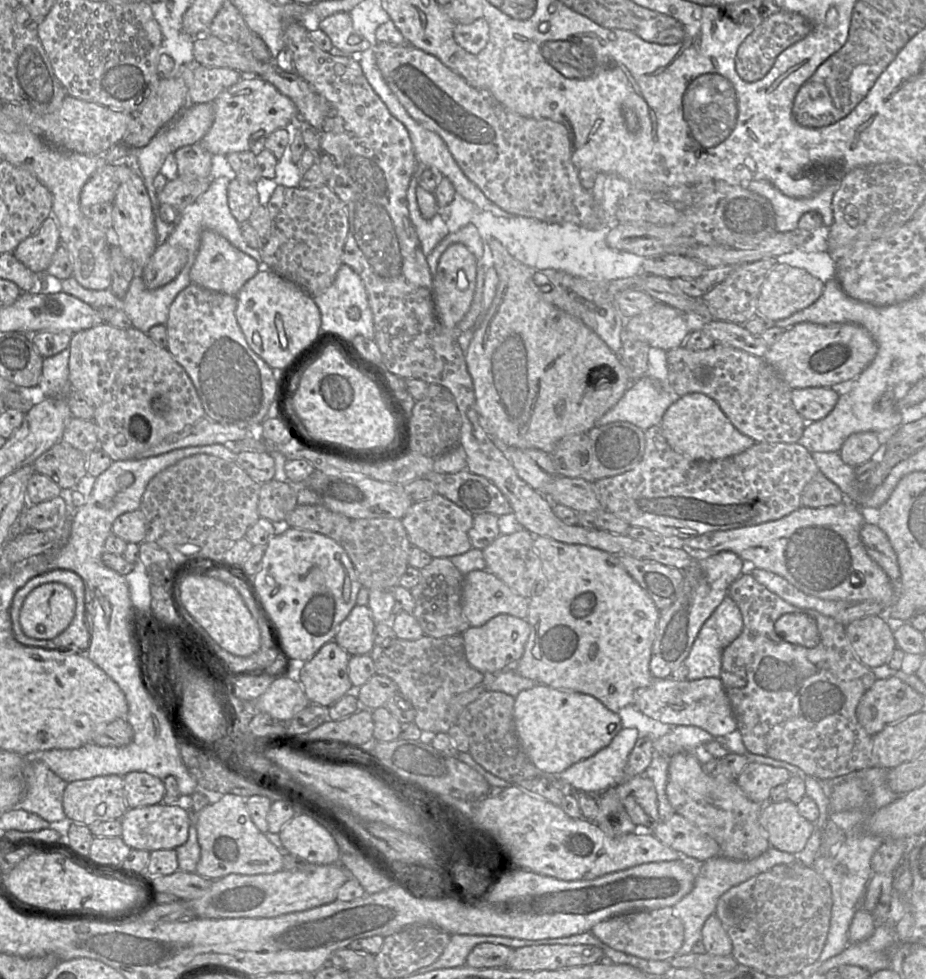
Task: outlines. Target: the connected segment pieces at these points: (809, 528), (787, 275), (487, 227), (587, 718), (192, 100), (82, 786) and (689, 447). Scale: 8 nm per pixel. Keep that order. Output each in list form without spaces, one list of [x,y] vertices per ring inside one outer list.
[[[845,500],[837,505],[811,508],[801,506],[778,520],[764,522],[725,531],[715,531],[684,539],[684,549],[694,560],[700,560],[716,553],[730,551],[742,560],[749,560],[756,568],[764,569],[785,578],[803,593],[824,600],[844,601],[855,604],[863,601],[875,601],[882,605],[884,613],[895,602],[897,584],[868,555],[860,537],[860,530],[866,518],[857,504]]]
[[[777,263],[767,274],[758,298],[757,313],[767,319],[778,321],[803,310],[821,296],[825,283],[802,268]]]
[[[456,193],[454,200],[447,205],[446,225],[449,232],[452,233],[457,232],[468,224],[473,224],[478,229],[484,245],[483,257],[485,256],[486,248],[489,248],[488,241],[496,239],[515,259],[535,270],[555,269],[572,276],[598,281],[612,281],[633,277],[642,272],[642,263],[645,257],[623,250],[616,250],[607,245],[606,235],[609,228],[585,228],[573,223],[548,223],[523,216],[498,217],[479,209],[472,202]]]
[[[536,685],[515,697],[514,726],[524,752],[543,776],[558,776],[573,764],[593,756],[608,746],[622,729],[619,713],[609,710],[594,696],[564,692],[547,685]]]
[[[192,62],[184,70],[188,104],[213,103],[225,89],[236,84],[242,74],[231,68],[206,67]]]
[[[111,774],[69,782],[63,793],[62,806],[68,818],[87,826],[121,819],[129,809],[124,795],[124,778]]]
[[[699,392],[677,398],[665,411],[659,426],[672,449],[693,460],[713,461],[728,458],[756,443],[731,423],[714,399]]]

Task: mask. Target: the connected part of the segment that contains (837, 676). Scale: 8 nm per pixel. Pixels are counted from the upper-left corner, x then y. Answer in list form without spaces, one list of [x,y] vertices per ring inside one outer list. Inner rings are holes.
[[[741,574],[729,587],[728,596],[735,601],[743,617],[741,634],[728,645],[722,653],[722,667],[720,679],[731,704],[745,748],[752,754],[762,755],[775,760],[784,761],[800,768],[806,775],[817,780],[836,778],[865,768],[875,767],[875,756],[872,751],[872,736],[860,725],[856,716],[856,709],[864,693],[877,680],[875,671],[864,665],[854,653],[847,636],[846,626],[833,617],[821,614],[813,609],[804,609],[793,606],[764,585],[755,580],[751,574]],[[802,612],[812,617],[818,626],[820,643],[814,648],[806,648],[782,640],[775,632],[775,622],[786,613]]]

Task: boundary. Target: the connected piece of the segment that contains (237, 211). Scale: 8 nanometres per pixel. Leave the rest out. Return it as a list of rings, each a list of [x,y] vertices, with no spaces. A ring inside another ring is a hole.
[[[233,178],[228,185],[228,205],[235,219],[241,224],[248,222],[253,211],[260,205],[260,196],[254,183]]]

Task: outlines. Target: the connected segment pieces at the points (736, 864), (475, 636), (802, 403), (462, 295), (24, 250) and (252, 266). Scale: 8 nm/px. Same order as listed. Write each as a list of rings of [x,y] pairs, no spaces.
[[[773,847],[751,860],[740,861],[718,855],[704,861],[695,878],[692,890],[672,907],[673,915],[679,918],[684,925],[684,941],[675,957],[692,953],[695,943],[702,940],[702,928],[705,921],[715,914],[718,899],[726,891],[762,872],[770,871],[775,865],[790,864],[795,861],[796,855]]]
[[[499,614],[480,627],[470,626],[462,635],[468,662],[484,674],[494,674],[514,665],[524,654],[530,634],[530,624],[508,614]]]
[[[807,387],[792,389],[791,400],[794,408],[808,422],[827,417],[839,400],[839,394],[832,388]]]
[[[461,243],[450,245],[440,256],[433,277],[433,302],[437,318],[448,330],[457,331],[457,325],[470,310],[476,288],[477,259]]]
[[[51,214],[39,230],[23,240],[12,254],[33,273],[43,275],[60,244],[59,228]]]
[[[204,230],[201,233],[200,245],[189,277],[191,283],[203,288],[227,295],[237,295],[242,286],[262,267],[262,263],[234,247],[220,234],[212,230]]]

